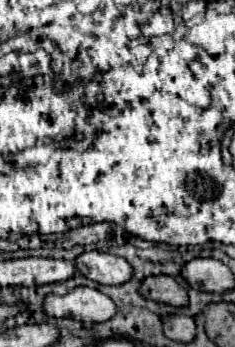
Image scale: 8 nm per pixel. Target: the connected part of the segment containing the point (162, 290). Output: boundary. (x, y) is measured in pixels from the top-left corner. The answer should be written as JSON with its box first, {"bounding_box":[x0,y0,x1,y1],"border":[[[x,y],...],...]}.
{"bounding_box":[138,275,188,305],"border":[[[152,275],[152,277],[146,277],[140,287],[138,287],[138,293],[144,297],[144,299],[150,299],[150,301],[158,301],[158,303],[170,303],[170,305],[186,305],[188,303],[188,293],[184,287],[180,287],[176,283],[174,277],[168,277],[168,275]]]}

